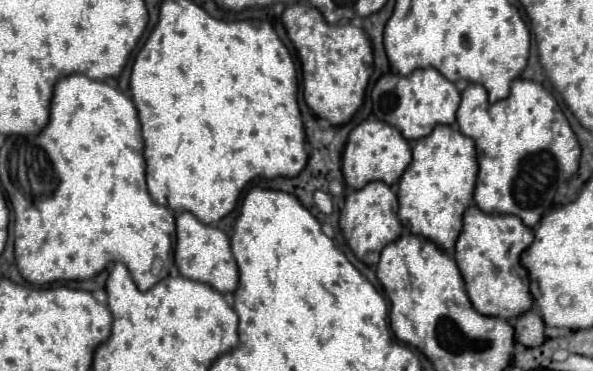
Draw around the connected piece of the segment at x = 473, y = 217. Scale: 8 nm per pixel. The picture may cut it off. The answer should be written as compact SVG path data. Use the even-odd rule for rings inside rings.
M475 205L467 207L463 229L455 243L455 261L465 279L467 295L481 315L511 321L531 309L527 271L519 263L521 251L531 245L531 235L531 229L515 215L487 215Z

